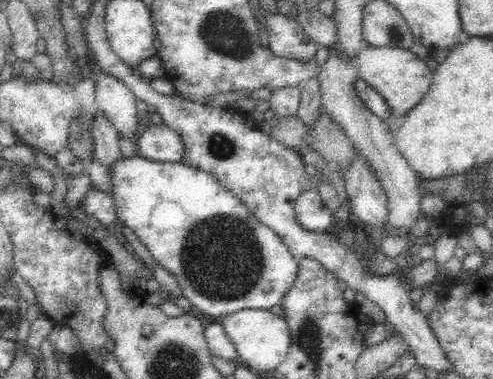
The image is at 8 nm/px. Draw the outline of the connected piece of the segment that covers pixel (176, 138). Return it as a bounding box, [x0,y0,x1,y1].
[134,123,184,162]

